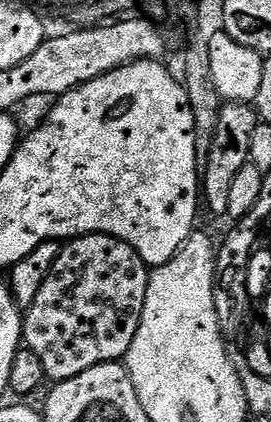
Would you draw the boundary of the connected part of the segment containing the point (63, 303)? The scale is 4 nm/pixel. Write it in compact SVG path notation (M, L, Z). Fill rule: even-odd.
M85 234L82 238L74 238L62 245L55 264L51 264L51 272L47 272L47 280L43 280L43 288L39 288L39 296L35 296L35 304L31 304L23 314L23 342L39 361L43 363L43 372L50 383L66 382L68 378L79 376L79 372L87 372L87 368L95 368L95 364L121 362L125 353L131 348L131 340L135 340L135 332L139 332L139 324L143 316L143 300L147 300L147 284L150 267L138 256L135 248L131 248L123 240L112 238L106 234Z

